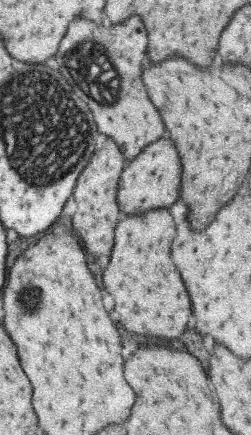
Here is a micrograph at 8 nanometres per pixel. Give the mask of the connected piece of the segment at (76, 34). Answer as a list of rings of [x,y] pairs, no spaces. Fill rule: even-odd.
[[[131,16],[129,20],[113,26],[113,32],[99,32],[97,24],[89,20],[75,20],[71,22],[71,28],[61,40],[59,52],[55,54],[63,78],[91,108],[99,132],[119,144],[125,160],[133,160],[145,146],[159,140],[165,132],[161,116],[147,98],[145,86],[141,82],[141,62],[145,58],[147,40],[149,38],[139,16]],[[113,78],[119,80],[115,92],[111,88]]]

